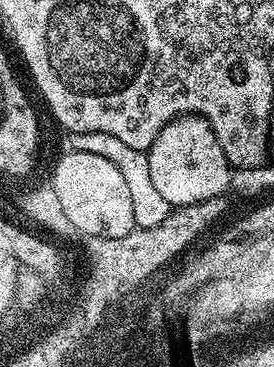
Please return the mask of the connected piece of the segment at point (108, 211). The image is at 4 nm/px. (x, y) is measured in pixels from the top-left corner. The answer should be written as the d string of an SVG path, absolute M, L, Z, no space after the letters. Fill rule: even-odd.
M68 150L68 153L52 168L50 183L58 194L62 213L69 218L81 237L102 235L120 238L136 227L130 189L122 173L107 158L99 154Z

